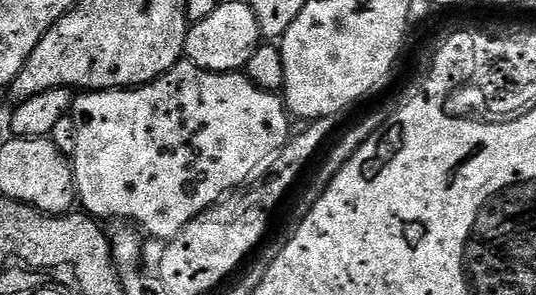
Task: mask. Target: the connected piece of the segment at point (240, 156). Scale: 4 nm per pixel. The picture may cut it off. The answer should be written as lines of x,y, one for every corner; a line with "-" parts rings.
180,60
169,72
165,72
157,80
144,86
137,86
129,90
88,90
85,98
93,109
107,109
107,134
103,134
103,126
99,122
83,123
82,120
79,120
75,123
77,148
73,155
73,173
75,175
75,197
78,205
96,220
120,218
123,224
134,224
148,239
151,237
169,240
173,236
177,236
177,232
181,232
181,228
185,228
185,224
189,224
189,220
193,220
198,214
205,212
216,202
220,202
232,190
238,190
246,182
249,172
253,172
253,168
257,168
257,164
261,164
269,156
273,156
273,152
277,152
277,148
285,145
293,134
293,129
291,130
292,119
289,117
284,99
278,93
262,90
259,86
253,85
247,79
246,73
218,74
212,70
202,70
197,64
186,60

